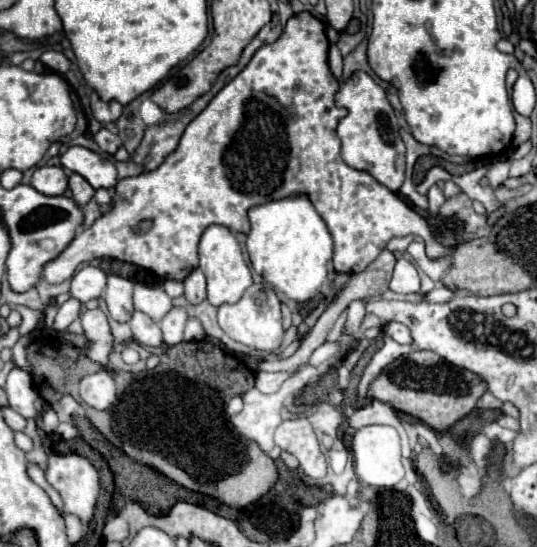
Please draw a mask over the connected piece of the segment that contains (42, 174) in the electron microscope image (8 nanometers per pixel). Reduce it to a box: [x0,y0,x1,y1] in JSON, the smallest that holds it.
[32,166,68,196]

